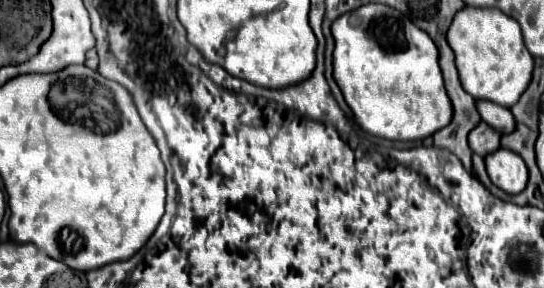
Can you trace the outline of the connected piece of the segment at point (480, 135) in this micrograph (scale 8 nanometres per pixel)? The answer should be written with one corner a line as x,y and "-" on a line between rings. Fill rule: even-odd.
483,121
469,133
469,147
473,149
473,153
477,153
481,157
495,153
499,149
499,141
501,141
501,133
491,129

